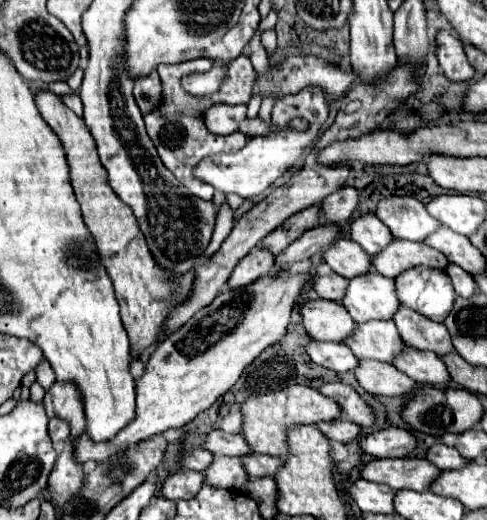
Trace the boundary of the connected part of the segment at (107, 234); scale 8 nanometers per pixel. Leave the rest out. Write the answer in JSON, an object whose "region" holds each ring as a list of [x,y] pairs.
{"region":[[[38,92],[36,104],[42,118],[54,130],[66,152],[70,180],[74,183],[74,194],[80,204],[84,224],[94,236],[100,260],[106,266],[108,276],[114,284],[116,300],[120,304],[122,322],[130,336],[132,352],[140,358],[146,350],[152,350],[152,346],[160,338],[166,316],[190,294],[190,288],[194,284],[194,270],[186,272],[184,276],[170,276],[170,272],[154,264],[154,258],[146,248],[146,240],[138,228],[134,214],[130,212],[130,206],[122,204],[122,200],[118,200],[118,196],[114,196],[114,190],[106,184],[106,172],[102,164],[98,164],[96,156],[96,142],[84,120],[78,118],[70,108],[66,108],[52,92]]]}

